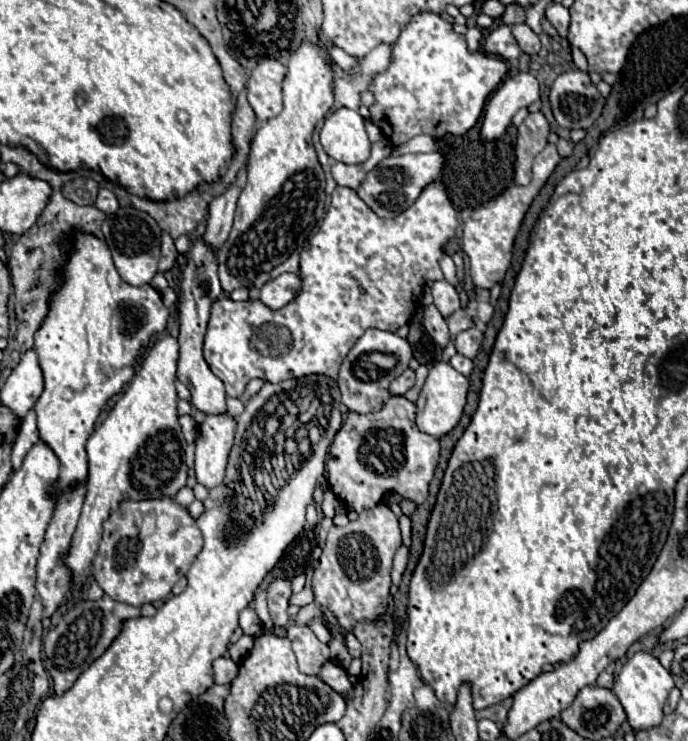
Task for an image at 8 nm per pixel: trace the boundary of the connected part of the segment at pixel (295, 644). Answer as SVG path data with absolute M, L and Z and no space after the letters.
M288 624L288 638L304 674L320 674L320 668L330 660L330 648L322 644L308 626Z

